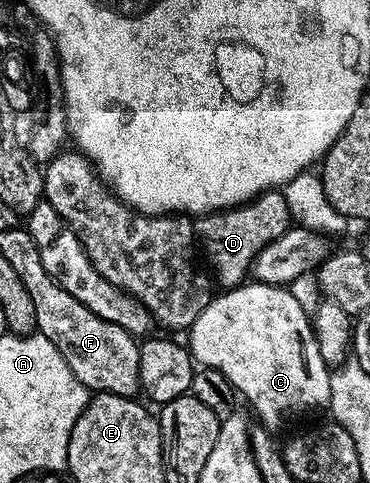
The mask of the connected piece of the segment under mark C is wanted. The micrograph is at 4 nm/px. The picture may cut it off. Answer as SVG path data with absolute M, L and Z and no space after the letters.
M252 281L250 284L242 284L235 289L224 289L222 292L216 293L211 299L211 303L207 305L201 312L201 316L197 316L197 320L193 320L189 331L189 349L192 359L200 367L208 370L220 370L220 372L231 381L232 386L240 395L247 397L249 405L255 409L255 414L258 421L261 423L264 430L278 432L282 426L287 426L290 422L295 422L298 418L303 418L306 414L311 414L314 410L319 410L328 405L331 400L331 376L332 371L327 366L325 360L321 358L321 352L318 351L318 342L315 339L312 330L312 319L307 317L305 312L301 310L300 304L293 298L287 288L281 286L264 286L262 282Z

